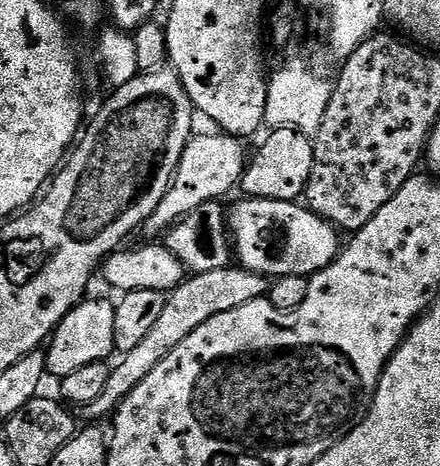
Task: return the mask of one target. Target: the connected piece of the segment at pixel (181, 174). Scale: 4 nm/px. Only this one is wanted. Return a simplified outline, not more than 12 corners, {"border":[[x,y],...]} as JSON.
{"border":[[194,134],[159,209],[143,228],[157,241],[241,182],[236,135]]}

